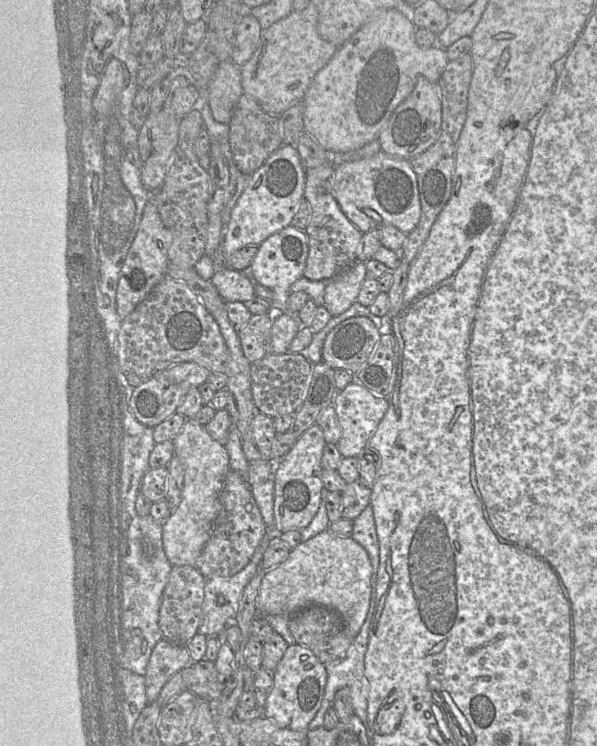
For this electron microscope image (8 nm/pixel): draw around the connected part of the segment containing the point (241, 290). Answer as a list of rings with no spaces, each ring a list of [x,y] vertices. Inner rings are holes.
[[[218,267],[211,282],[225,302],[246,303],[256,296],[250,279],[232,268]]]

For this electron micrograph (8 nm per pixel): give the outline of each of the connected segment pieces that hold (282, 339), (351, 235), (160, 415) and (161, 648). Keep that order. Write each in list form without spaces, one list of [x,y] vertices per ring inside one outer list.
[[[270,308],[268,315],[273,320],[271,329],[271,350],[275,354],[286,354],[302,324],[292,313],[285,313],[280,308]]]
[[[331,165],[305,170],[304,198],[311,207],[311,217],[305,234],[309,253],[303,277],[310,281],[331,280],[351,268],[358,258],[362,233],[349,221],[333,196],[333,173]]]
[[[185,362],[158,372],[148,381],[133,389],[130,405],[134,416],[142,424],[155,428],[177,412],[186,394],[192,388],[199,388],[207,382],[210,371],[193,363]]]
[[[162,638],[151,653],[144,676],[148,703],[156,701],[170,678],[191,662],[193,661],[186,646]]]

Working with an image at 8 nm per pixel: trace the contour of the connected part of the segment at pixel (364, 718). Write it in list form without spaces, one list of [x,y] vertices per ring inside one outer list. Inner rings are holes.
[[[372,591],[370,608],[366,621],[363,624],[359,634],[354,639],[352,639],[349,648],[345,654],[345,657],[339,663],[324,664],[327,672],[327,681],[324,691],[324,698],[320,709],[318,710],[316,716],[314,717],[314,719],[311,721],[309,725],[309,729],[315,729],[323,726],[324,716],[327,710],[332,707],[332,703],[337,690],[341,688],[349,688],[350,700],[351,700],[353,712],[360,719],[364,728],[369,728],[368,716],[367,716],[367,698],[368,698],[369,684],[365,677],[364,669],[365,669],[365,654],[367,651],[367,646],[369,641],[369,630],[375,610],[375,596],[376,593]]]

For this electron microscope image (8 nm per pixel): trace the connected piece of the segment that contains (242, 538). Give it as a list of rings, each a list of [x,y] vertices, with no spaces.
[[[230,471],[221,494],[220,511],[214,522],[212,536],[204,546],[195,567],[206,579],[233,576],[250,562],[265,533],[266,526],[251,486],[238,472]]]

